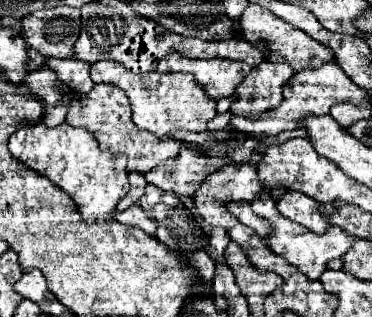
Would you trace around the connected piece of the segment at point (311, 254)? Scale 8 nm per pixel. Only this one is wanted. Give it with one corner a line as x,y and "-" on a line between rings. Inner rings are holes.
269,192
257,194
257,198
253,198
251,206
253,206
253,212
257,216
261,216
261,218
265,218
265,220
269,220
273,224
273,232
263,238
263,242
269,246
269,250
273,250
275,254
283,256
289,264
293,264
309,280
317,280
325,272
327,262
333,260
333,258
341,258
345,254
345,250
349,250
351,244
353,244
353,240
355,240
355,236
349,236
339,226
329,226
329,230
325,234
313,234
311,230
305,230
305,226
299,226
299,224
283,218
277,212
275,200
271,198

